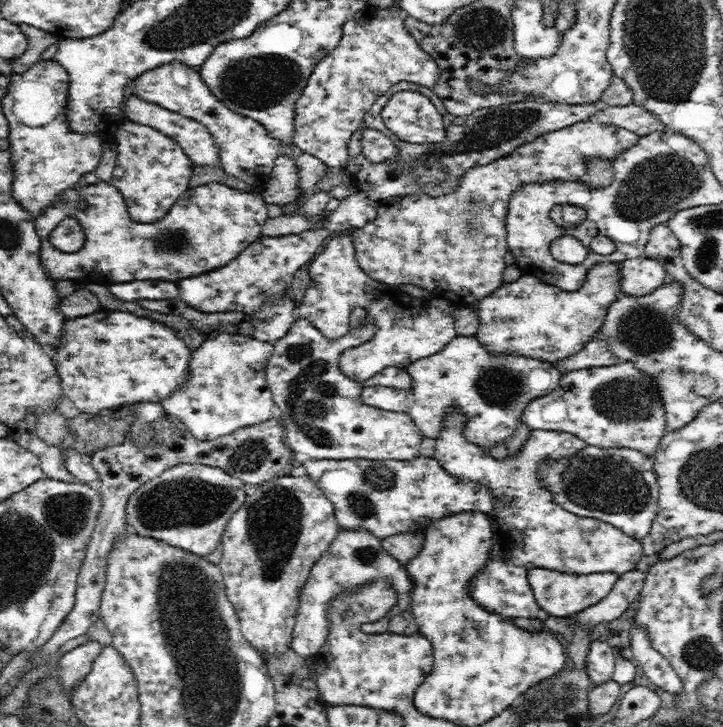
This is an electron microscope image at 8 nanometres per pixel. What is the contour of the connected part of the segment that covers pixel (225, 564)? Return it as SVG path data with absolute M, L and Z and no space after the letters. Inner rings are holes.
M282 476L282 478L276 477L275 479L263 482L261 485L257 485L254 493L250 494L250 496L247 495L244 504L242 504L242 506L230 518L221 541L223 553L222 559L217 565L220 567L221 574L223 575L226 595L232 603L232 606L236 609L236 614L239 616L241 633L251 644L253 649L256 649L259 653L264 653L264 655L270 655L272 657L284 655L286 650L289 650L291 646L292 632L298 614L298 607L300 604L299 598L302 588L308 581L312 566L314 566L314 563L318 562L318 560L326 554L329 550L330 544L335 540L339 532L340 527L335 518L334 505L318 488L318 484L316 484L309 476L300 476L300 478L294 478L294 476Z

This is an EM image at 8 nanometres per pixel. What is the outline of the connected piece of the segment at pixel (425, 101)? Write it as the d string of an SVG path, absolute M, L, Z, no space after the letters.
M399 91L394 94L381 112L385 125L400 140L412 143L440 143L445 134L444 116L435 108L433 100L423 96L422 91Z

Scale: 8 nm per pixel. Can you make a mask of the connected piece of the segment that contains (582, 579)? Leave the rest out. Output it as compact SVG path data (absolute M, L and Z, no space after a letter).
M533 568L529 570L527 578L534 592L535 601L542 607L542 610L555 617L568 618L600 602L612 591L619 575L613 572L572 575L563 574L557 570Z

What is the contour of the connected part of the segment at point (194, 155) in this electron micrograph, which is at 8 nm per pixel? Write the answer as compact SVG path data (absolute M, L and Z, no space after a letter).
M135 92L130 98L124 101L124 105L126 105L126 108L124 108L124 115L128 120L141 125L151 126L166 134L167 137L174 138L174 141L178 142L180 147L184 149L184 153L190 157L190 161L196 166L219 167L219 146L216 144L215 138L211 135L211 132L201 122L164 109L152 102L142 101L142 98L139 98Z

